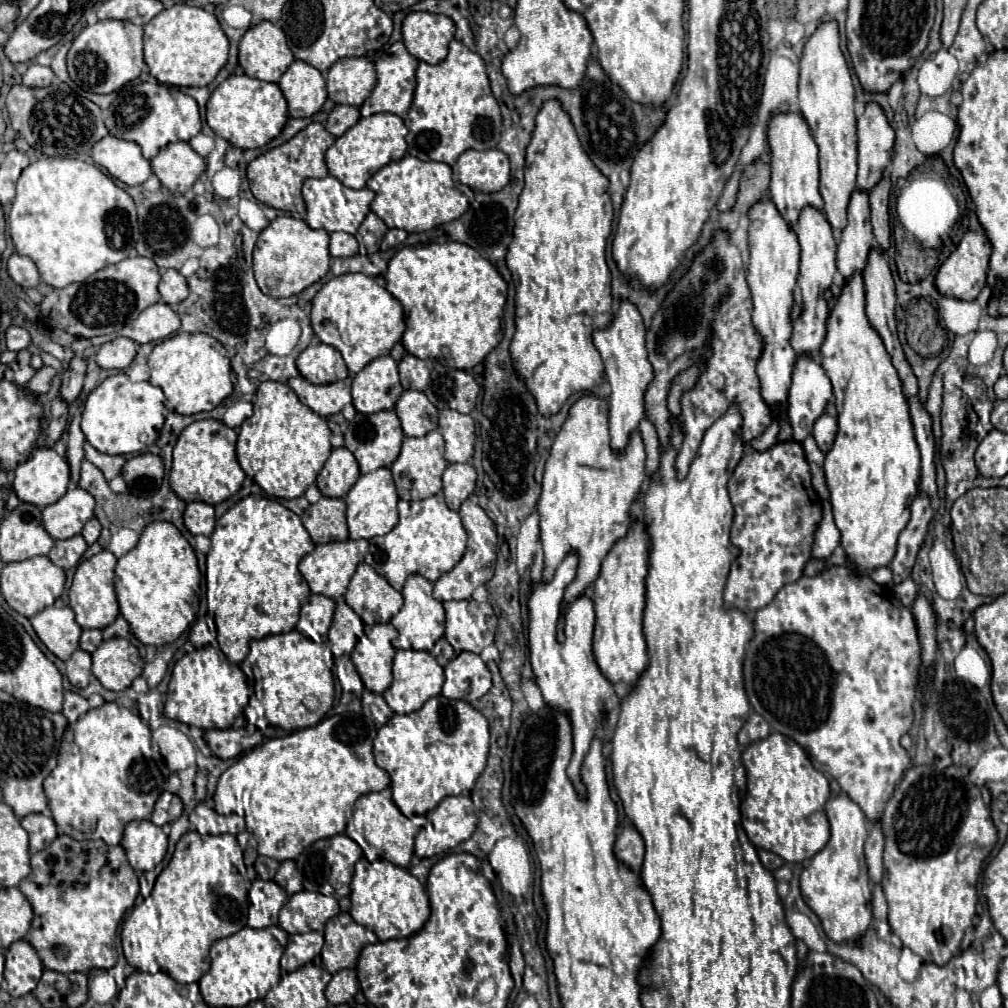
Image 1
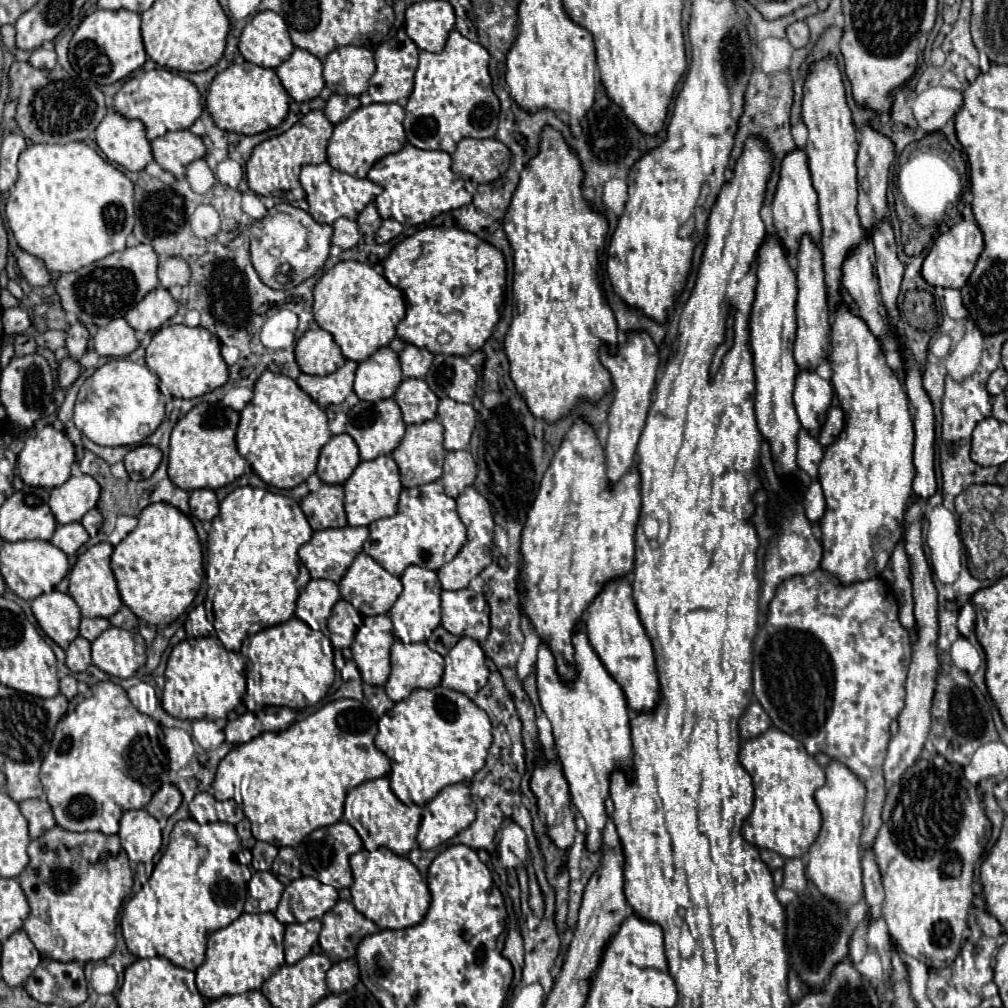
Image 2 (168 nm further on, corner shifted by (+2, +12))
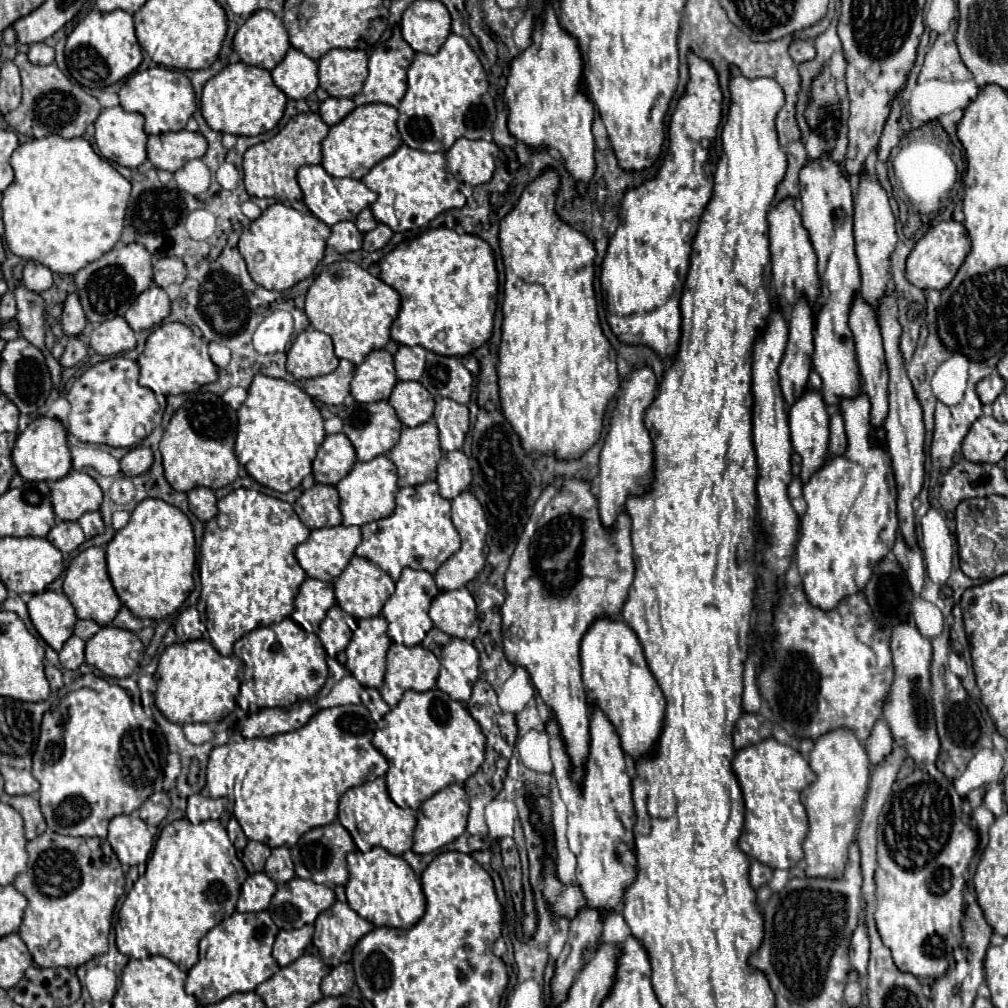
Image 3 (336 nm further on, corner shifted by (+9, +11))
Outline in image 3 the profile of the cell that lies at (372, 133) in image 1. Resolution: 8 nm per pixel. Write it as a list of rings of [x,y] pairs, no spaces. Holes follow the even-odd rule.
[[[366,104],[354,108],[344,120],[334,124],[322,142],[322,166],[330,176],[346,176],[360,180],[382,158],[396,152],[402,138],[396,128],[398,110],[388,104]]]

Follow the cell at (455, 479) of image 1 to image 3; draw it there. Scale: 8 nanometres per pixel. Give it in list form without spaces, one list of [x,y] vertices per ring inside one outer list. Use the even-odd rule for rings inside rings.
[[[444,452],[438,464],[438,478],[440,496],[446,500],[456,498],[460,492],[464,492],[472,482],[472,472],[468,466],[468,458],[464,452]]]

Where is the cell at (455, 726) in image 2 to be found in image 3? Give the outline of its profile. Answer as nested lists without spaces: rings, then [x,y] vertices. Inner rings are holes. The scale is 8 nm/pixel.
[[[432,688],[428,692],[406,690],[402,700],[376,724],[372,744],[388,760],[386,784],[388,784],[390,798],[401,808],[416,810],[424,800],[428,800],[444,786],[450,786],[454,782],[466,782],[480,768],[480,764],[484,762],[486,736],[480,724],[468,714],[468,710],[460,702],[448,698],[448,694],[444,694],[442,690]]]

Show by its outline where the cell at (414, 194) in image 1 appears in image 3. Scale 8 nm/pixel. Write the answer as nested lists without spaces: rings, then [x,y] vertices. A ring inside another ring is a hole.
[[[402,144],[362,178],[362,182],[378,194],[378,200],[372,204],[374,218],[390,226],[394,232],[408,232],[412,228],[426,226],[446,210],[463,207],[466,198],[459,191],[458,182],[444,170],[444,154],[430,154]]]

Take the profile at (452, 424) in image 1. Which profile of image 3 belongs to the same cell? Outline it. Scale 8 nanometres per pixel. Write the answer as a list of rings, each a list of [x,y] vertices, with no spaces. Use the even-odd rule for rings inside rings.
[[[438,398],[434,408],[434,422],[440,430],[440,446],[444,452],[460,450],[470,428],[468,408],[452,402],[450,398]]]

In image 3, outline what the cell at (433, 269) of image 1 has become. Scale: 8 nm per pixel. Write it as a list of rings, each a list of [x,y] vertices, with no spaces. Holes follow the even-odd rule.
[[[448,228],[426,230],[412,240],[400,242],[388,256],[384,256],[380,270],[380,278],[402,298],[400,314],[392,324],[394,342],[404,346],[424,346],[426,350],[444,356],[466,356],[490,338],[497,308],[498,274],[492,248],[482,238],[456,234]]]

